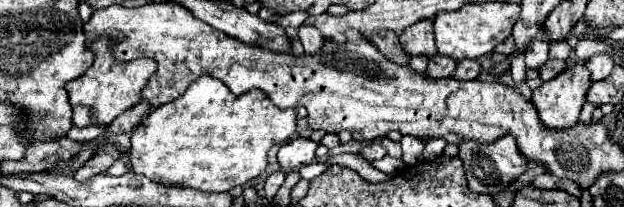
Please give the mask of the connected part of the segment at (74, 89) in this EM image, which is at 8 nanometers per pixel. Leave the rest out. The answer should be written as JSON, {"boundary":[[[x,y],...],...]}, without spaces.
{"boundary":[[[107,35],[97,37],[89,47],[95,55],[93,65],[77,79],[65,85],[69,93],[69,103],[73,107],[73,123],[77,127],[87,125],[109,125],[119,113],[131,109],[141,101],[141,89],[149,83],[151,75],[157,71],[157,63],[149,57],[139,57],[133,61],[117,61],[111,51],[113,39]]]}

